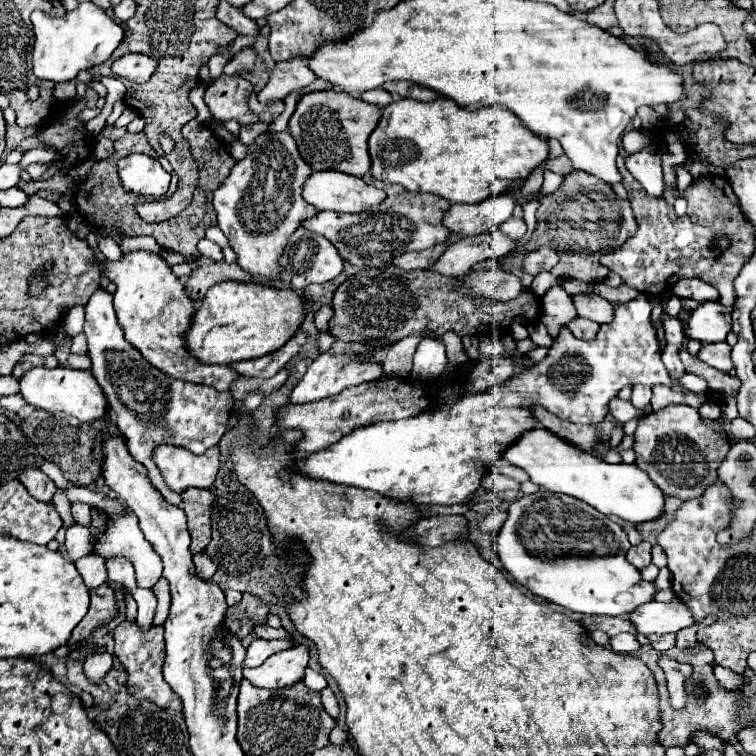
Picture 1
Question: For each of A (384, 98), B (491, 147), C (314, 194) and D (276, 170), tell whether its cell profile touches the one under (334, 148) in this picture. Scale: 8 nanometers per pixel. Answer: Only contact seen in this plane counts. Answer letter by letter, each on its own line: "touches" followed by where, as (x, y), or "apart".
A: touches (371, 102)
B: touches (368, 141)
C: touches (340, 171)
D: touches (299, 151)

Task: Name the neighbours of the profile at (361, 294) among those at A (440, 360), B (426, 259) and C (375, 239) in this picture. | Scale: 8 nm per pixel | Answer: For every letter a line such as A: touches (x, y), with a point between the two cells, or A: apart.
A: touches (433, 335)
B: touches (409, 270)
C: touches (377, 266)

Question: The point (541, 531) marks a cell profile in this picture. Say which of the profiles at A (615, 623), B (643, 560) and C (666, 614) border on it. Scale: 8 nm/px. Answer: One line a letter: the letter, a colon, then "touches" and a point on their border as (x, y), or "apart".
A: touches (606, 615)
B: touches (631, 563)
C: touches (639, 606)

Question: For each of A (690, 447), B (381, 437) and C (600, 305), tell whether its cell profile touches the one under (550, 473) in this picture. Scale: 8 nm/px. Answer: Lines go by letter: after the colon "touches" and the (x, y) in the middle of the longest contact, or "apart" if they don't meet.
A: touches (651, 479)
B: touches (518, 438)
C: apart

